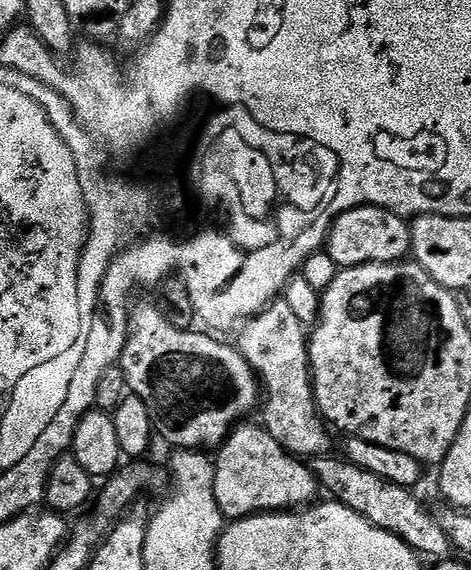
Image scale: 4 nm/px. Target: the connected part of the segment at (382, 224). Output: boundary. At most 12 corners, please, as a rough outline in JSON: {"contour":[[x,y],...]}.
{"contour":[[362,205],[336,217],[325,251],[340,269],[402,262],[411,226]]}

